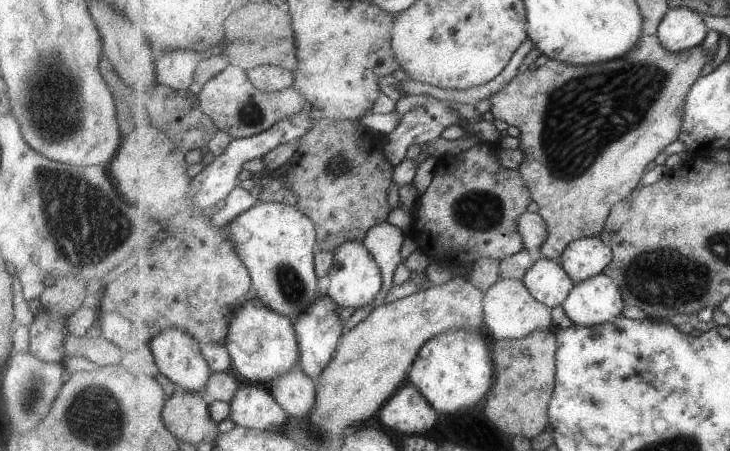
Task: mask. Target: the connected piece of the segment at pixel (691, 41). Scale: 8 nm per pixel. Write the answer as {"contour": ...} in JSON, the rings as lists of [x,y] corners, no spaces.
{"contour":[[[679,6],[669,8],[663,16],[659,24],[659,40],[669,52],[687,52],[704,44],[709,30],[698,12]]]}

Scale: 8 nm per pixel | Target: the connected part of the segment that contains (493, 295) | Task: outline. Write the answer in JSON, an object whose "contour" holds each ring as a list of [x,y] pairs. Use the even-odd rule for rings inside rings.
{"contour":[[[501,276],[501,279],[484,294],[484,322],[497,341],[526,339],[535,330],[549,330],[555,327],[551,320],[552,309],[546,304],[541,304],[531,294],[524,281],[515,278],[511,280]]]}

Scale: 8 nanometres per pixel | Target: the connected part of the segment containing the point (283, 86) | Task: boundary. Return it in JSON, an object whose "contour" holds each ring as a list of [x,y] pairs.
{"contour":[[[259,65],[247,72],[253,85],[266,93],[287,90],[294,84],[294,69],[284,69],[277,65]]]}

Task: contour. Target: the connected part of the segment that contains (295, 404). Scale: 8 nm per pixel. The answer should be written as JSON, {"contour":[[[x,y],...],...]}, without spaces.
{"contour":[[[299,366],[275,380],[269,389],[294,418],[311,416],[315,410],[317,383]]]}

